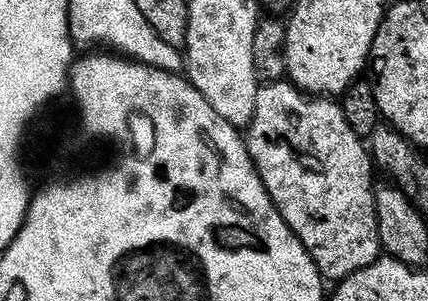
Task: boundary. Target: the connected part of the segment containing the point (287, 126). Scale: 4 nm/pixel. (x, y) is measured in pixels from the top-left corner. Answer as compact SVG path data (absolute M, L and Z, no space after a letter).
M290 80L264 82L256 92L251 122L245 127L245 141L251 163L255 165L255 171L265 184L277 212L301 240L305 252L309 252L324 279L344 278L380 257L371 155L364 139L358 138L353 128L349 128L338 101L306 94Z

